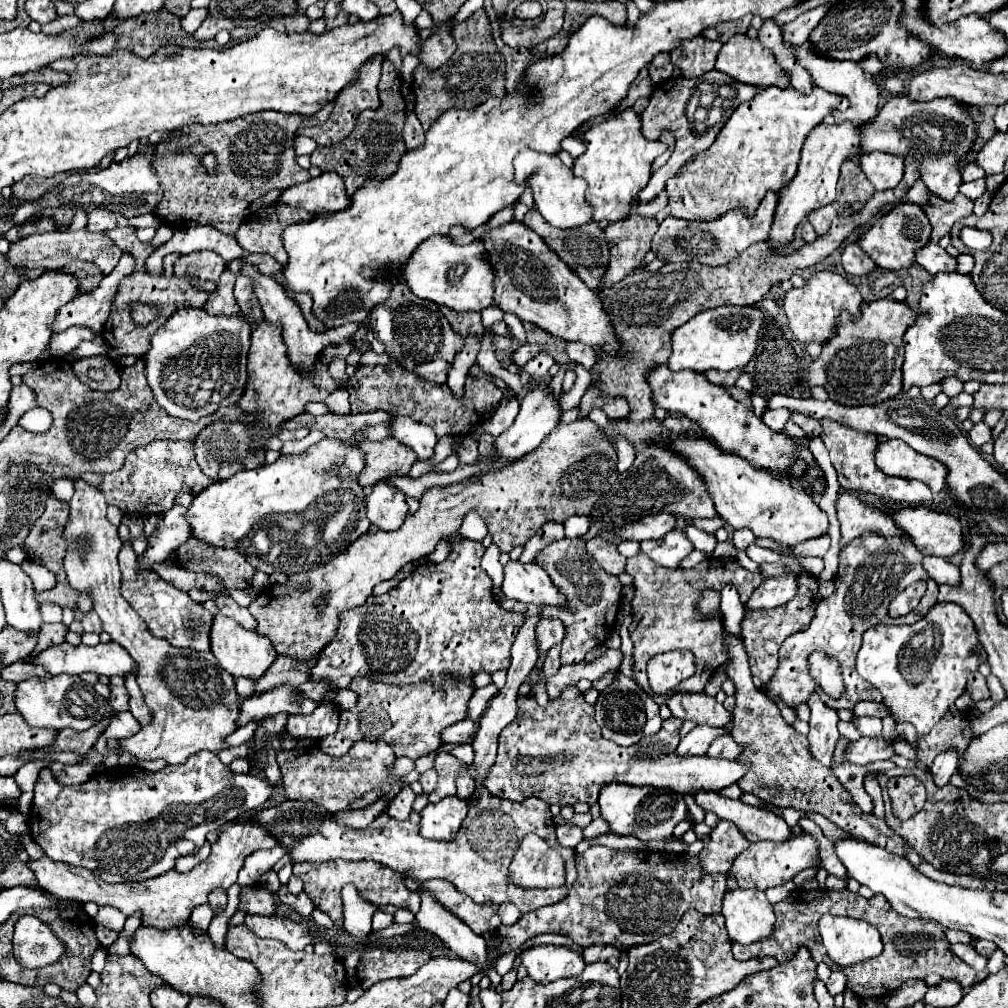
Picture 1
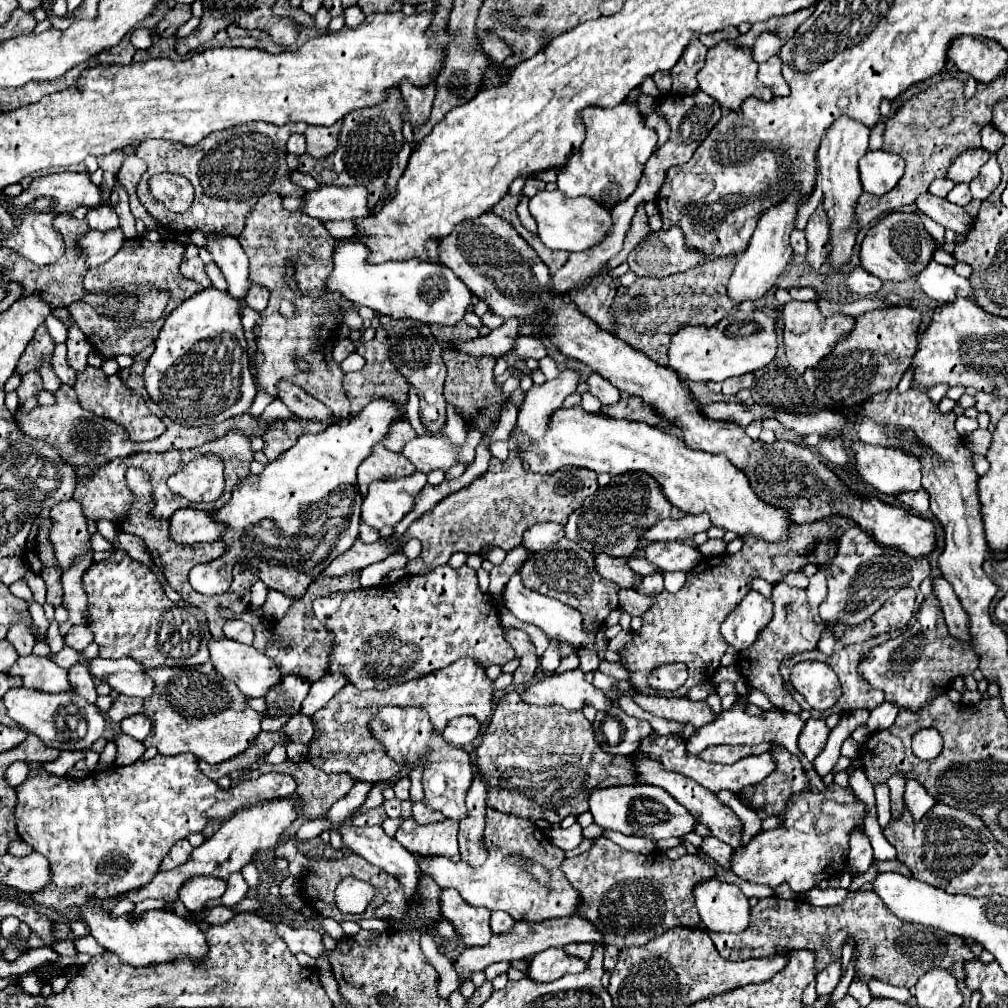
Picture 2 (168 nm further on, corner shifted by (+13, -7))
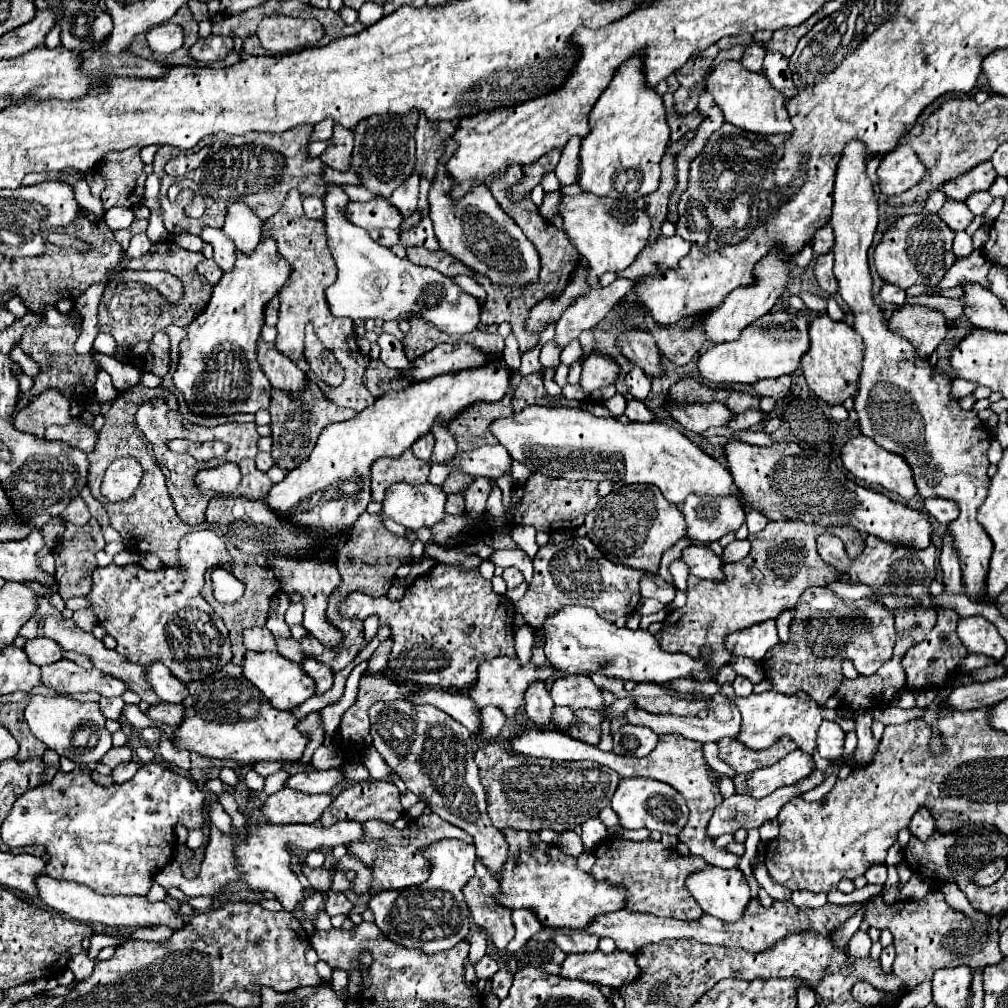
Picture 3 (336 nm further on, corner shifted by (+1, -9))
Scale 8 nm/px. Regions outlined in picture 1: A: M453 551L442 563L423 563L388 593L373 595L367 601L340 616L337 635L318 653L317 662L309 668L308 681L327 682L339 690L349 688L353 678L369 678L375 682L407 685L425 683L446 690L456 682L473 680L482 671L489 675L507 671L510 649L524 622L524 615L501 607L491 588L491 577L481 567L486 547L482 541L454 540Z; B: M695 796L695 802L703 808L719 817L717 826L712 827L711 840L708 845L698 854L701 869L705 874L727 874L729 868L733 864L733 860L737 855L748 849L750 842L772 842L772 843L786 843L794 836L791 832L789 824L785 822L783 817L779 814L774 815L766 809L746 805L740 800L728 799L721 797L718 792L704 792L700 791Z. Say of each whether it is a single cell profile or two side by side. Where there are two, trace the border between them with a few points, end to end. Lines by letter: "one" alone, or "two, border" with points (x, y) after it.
A: one
B: two, border (719, 820), (730, 820), (750, 841)

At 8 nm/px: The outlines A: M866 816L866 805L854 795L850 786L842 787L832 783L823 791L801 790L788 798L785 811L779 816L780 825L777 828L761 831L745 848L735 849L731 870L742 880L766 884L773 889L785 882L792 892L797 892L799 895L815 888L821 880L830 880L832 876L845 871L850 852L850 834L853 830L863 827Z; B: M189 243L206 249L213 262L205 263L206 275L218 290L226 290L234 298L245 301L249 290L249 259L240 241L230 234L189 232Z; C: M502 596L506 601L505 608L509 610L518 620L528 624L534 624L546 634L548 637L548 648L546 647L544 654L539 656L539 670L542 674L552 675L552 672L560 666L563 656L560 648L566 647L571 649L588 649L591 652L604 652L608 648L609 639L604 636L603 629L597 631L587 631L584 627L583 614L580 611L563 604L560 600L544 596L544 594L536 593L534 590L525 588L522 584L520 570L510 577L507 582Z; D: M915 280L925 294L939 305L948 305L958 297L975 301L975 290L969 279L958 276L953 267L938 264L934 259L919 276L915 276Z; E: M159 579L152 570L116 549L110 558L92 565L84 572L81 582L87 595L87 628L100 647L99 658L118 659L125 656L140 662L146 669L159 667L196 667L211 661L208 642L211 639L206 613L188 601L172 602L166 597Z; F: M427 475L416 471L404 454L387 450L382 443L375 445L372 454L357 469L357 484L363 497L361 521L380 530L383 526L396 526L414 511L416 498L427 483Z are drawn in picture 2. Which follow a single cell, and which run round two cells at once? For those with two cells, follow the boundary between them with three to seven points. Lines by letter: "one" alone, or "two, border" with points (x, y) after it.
A: one
B: two, border (213, 262), (223, 274), (228, 288)
C: one
D: one
E: one
F: two, border (415, 471), (398, 479), (373, 481), (368, 486), (364, 497)

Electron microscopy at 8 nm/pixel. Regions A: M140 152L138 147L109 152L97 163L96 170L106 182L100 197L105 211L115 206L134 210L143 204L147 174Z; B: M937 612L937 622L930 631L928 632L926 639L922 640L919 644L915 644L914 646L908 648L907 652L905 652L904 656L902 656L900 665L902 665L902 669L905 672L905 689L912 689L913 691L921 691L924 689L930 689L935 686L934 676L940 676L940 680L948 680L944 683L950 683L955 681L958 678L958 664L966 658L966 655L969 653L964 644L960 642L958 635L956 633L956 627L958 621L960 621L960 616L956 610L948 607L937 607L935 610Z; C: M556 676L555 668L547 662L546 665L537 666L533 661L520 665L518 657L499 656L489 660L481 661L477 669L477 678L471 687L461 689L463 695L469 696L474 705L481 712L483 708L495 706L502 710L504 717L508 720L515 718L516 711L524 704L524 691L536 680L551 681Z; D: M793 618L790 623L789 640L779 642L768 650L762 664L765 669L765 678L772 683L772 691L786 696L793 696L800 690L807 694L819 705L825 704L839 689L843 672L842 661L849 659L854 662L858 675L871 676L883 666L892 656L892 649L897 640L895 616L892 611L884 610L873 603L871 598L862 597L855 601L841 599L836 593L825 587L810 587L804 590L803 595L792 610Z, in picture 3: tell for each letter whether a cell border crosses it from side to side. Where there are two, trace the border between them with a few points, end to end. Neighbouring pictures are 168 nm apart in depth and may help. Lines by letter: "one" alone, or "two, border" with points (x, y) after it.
A: one
B: one
C: one
D: one

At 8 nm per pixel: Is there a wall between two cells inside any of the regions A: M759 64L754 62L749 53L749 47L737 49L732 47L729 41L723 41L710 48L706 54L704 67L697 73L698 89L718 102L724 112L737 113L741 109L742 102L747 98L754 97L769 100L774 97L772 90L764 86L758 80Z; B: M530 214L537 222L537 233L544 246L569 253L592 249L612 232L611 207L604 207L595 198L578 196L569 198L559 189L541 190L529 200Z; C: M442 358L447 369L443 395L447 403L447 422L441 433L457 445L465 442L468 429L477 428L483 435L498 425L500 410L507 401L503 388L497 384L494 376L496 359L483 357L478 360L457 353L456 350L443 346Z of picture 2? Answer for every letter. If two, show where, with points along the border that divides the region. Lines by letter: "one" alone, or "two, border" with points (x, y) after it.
A: one
B: one
C: two, border (447, 405), (449, 404), (460, 415), (468, 428)

